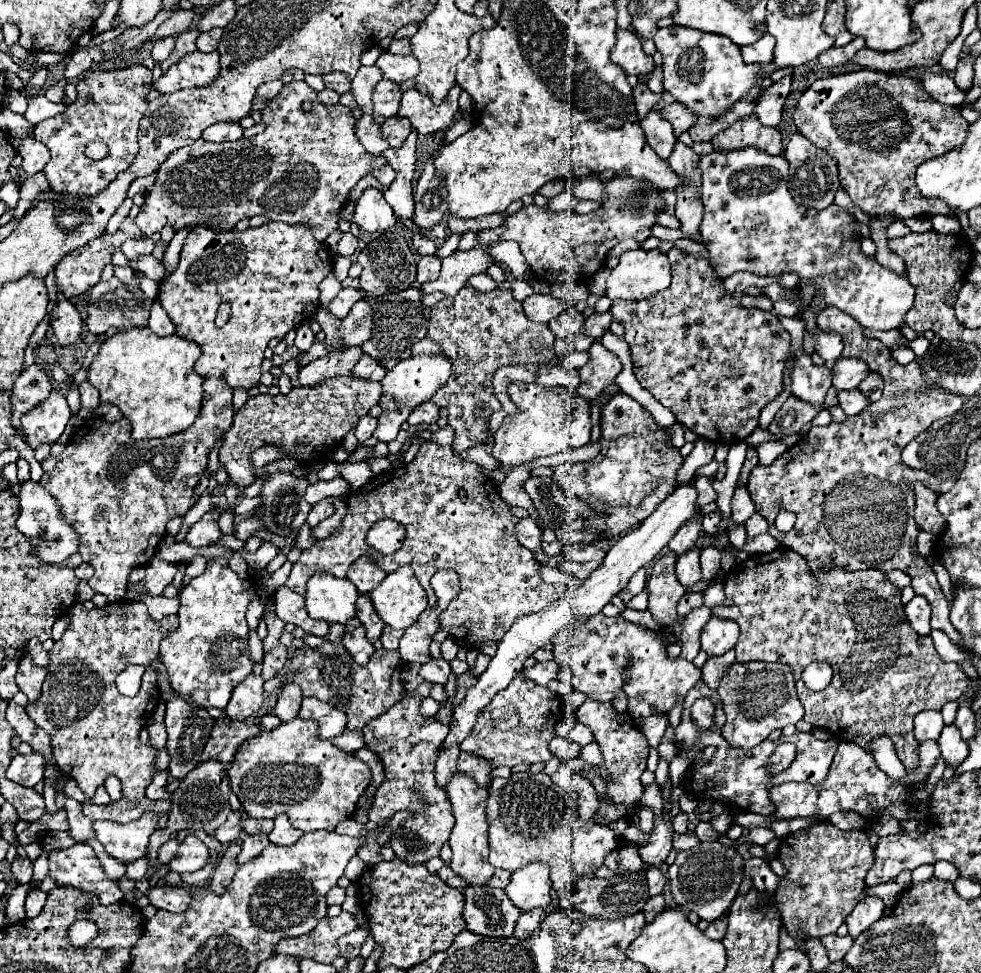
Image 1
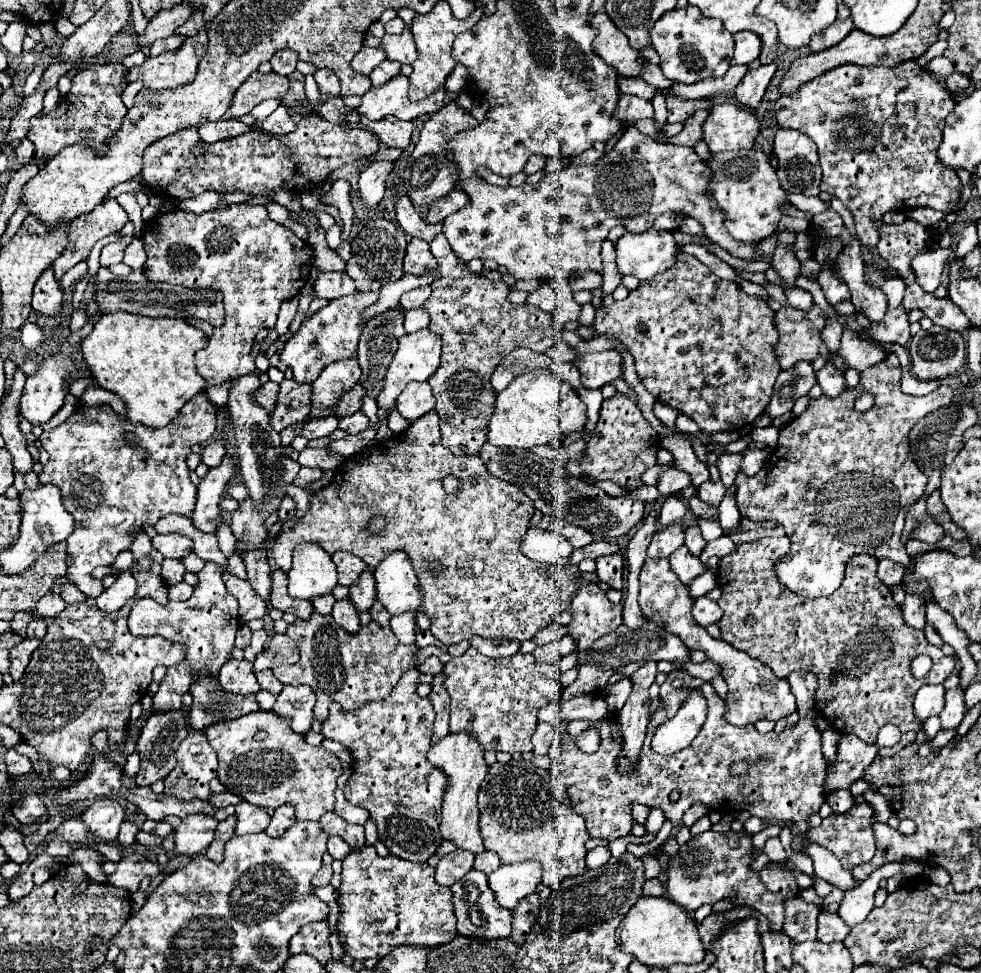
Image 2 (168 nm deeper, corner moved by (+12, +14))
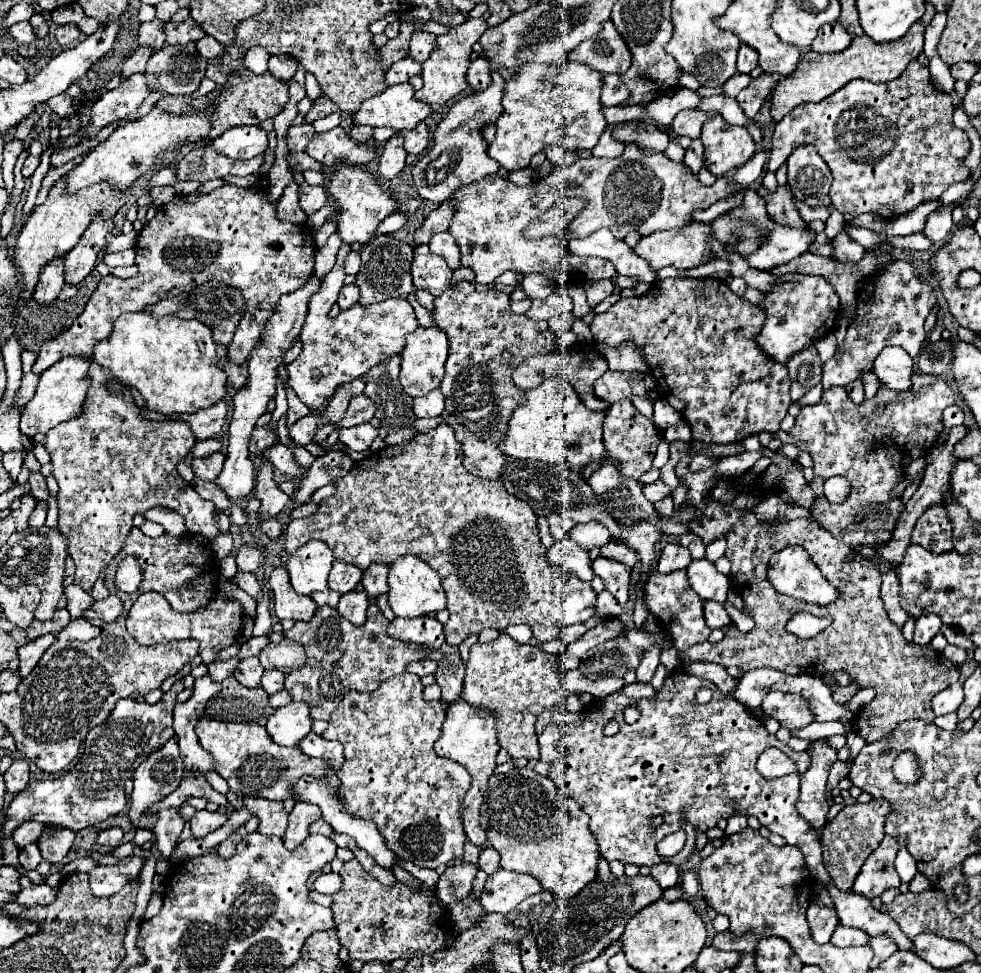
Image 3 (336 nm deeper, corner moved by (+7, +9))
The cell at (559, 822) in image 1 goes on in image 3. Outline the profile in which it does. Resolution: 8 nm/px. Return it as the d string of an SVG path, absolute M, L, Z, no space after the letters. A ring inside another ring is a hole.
M516 769L510 775L494 773L484 793L484 805L480 809L480 827L486 829L488 843L500 853L500 867L516 873L532 875L540 881L542 889L552 891L560 899L576 897L588 883L596 879L596 863L600 859L598 843L588 829L588 815L574 799L562 799L556 793L554 781L538 775L534 769Z

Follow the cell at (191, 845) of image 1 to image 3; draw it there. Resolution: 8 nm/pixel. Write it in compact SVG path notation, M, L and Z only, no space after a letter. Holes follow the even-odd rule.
M196 811L196 815L192 817L190 825L192 825L192 835L194 837L204 837L210 831L220 829L226 823L228 815L226 813L218 813L218 811Z

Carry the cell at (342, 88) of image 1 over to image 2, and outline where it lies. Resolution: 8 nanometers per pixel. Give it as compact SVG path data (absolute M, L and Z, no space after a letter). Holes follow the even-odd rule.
M319 68L315 74L315 80L319 84L319 90L323 92L321 98L327 98L327 96L339 96L339 78L335 76L335 72L331 72L329 68Z

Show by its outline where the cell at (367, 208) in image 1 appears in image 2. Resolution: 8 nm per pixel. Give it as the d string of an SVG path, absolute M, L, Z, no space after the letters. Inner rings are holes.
M373 162L365 172L359 174L359 196L367 208L377 208L385 196L385 182L391 174L391 162Z

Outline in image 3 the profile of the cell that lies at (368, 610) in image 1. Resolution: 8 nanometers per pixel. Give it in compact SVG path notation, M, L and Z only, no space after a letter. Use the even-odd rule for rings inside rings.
M372 563L362 577L362 587L366 589L368 597L378 597L388 591L388 565L382 563Z

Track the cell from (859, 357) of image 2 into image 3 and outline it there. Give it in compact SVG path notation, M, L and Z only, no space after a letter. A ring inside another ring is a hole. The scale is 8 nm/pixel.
M886 347L874 361L874 373L886 387L896 391L910 391L914 361L908 357L908 353L904 353L904 349Z

